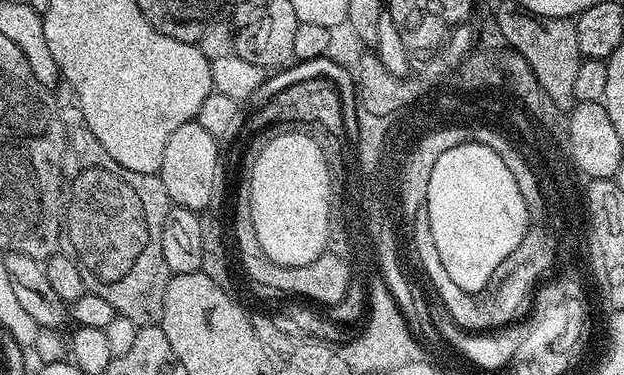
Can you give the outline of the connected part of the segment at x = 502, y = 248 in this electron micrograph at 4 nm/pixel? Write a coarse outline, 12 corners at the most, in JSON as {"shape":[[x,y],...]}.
{"shape":[[489,145],[433,164],[427,197],[449,279],[486,288],[529,237]]}

